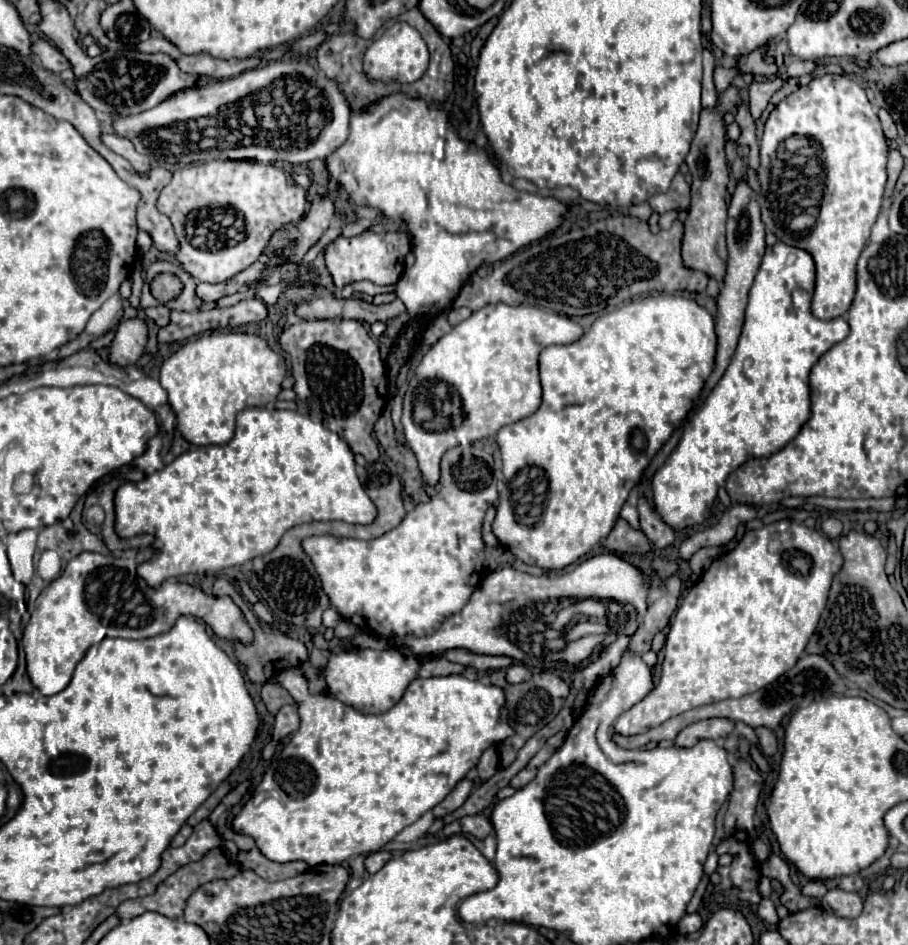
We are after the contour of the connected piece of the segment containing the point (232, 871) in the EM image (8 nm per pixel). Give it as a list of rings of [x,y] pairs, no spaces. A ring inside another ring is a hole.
[[[214,848],[214,850],[210,850],[202,860],[178,868],[178,872],[174,872],[172,876],[168,876],[168,878],[158,886],[156,894],[122,902],[122,904],[118,906],[118,912],[116,912],[116,914],[120,916],[122,922],[128,922],[128,920],[132,920],[132,918],[136,918],[136,916],[140,916],[140,914],[144,914],[144,912],[148,912],[148,910],[160,912],[160,914],[164,914],[164,916],[168,916],[168,918],[182,918],[182,916],[184,916],[186,902],[188,902],[190,894],[192,894],[198,886],[202,886],[202,884],[206,884],[206,882],[212,882],[212,880],[222,880],[222,878],[226,880],[226,878],[232,878],[232,876],[236,876],[236,874],[240,874],[238,864],[232,862],[232,860],[224,854],[222,848]]]

